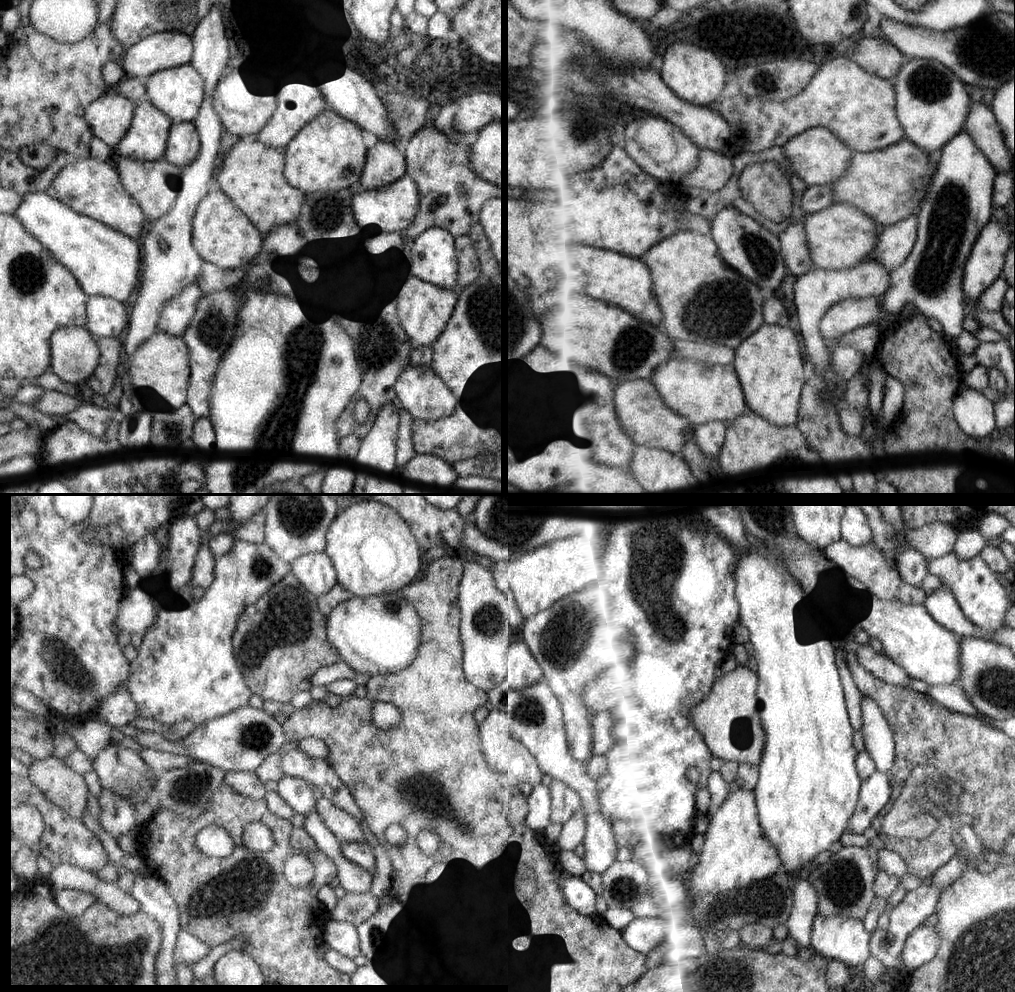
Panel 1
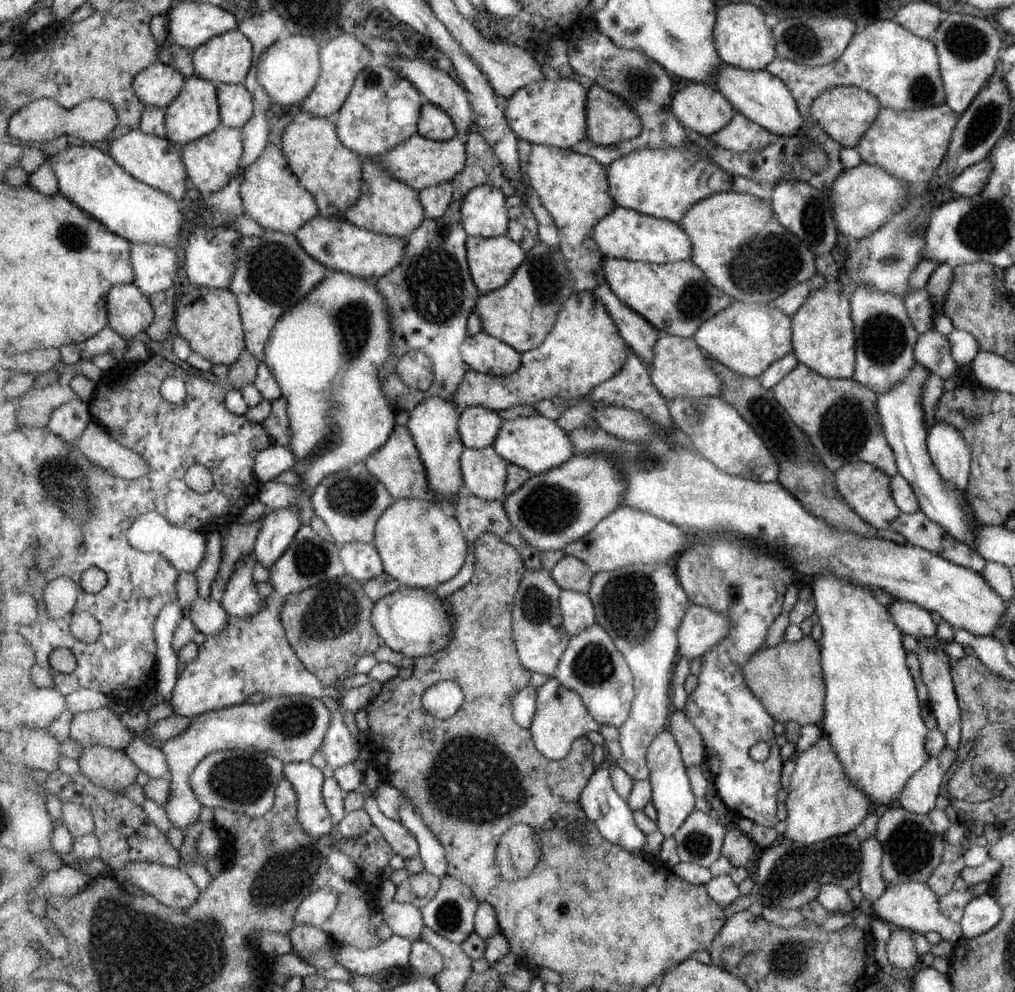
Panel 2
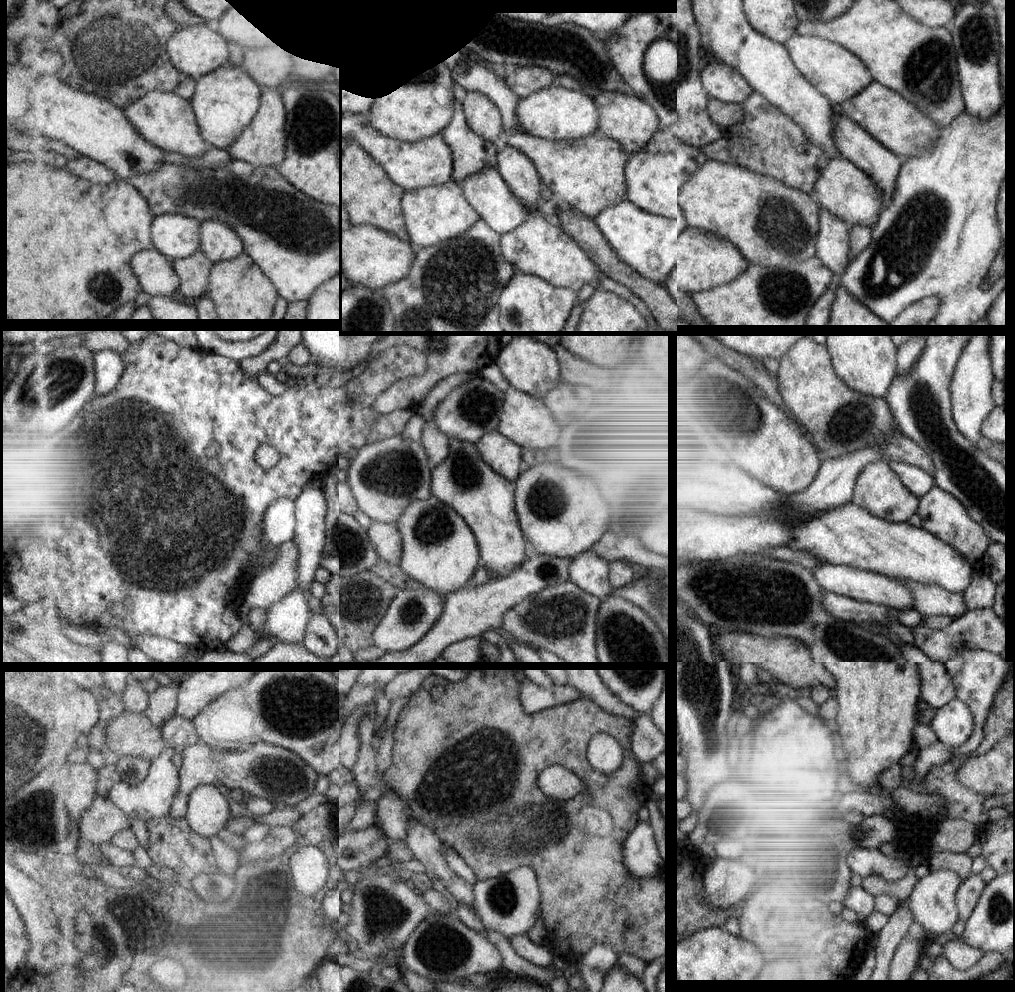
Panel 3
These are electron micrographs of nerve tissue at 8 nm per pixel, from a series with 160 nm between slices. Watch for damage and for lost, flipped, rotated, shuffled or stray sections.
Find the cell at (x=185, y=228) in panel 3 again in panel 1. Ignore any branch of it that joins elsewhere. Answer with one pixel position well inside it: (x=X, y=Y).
(x=107, y=318)

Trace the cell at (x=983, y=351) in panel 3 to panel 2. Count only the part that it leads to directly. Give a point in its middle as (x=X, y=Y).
(x=952, y=457)

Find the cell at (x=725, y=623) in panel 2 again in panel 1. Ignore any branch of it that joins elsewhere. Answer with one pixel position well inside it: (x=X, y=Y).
(x=611, y=690)

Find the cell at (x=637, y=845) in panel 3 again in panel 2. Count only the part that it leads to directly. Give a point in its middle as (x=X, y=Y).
(x=612, y=815)

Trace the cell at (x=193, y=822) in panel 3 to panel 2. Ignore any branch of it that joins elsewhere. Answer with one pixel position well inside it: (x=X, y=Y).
(x=293, y=728)

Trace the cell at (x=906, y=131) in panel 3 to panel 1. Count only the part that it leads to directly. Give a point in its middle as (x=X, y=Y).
(x=891, y=185)

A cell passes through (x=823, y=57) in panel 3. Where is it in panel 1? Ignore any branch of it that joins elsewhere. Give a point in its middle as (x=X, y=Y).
(x=818, y=156)

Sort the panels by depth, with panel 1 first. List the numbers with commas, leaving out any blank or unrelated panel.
1, 2, 3

